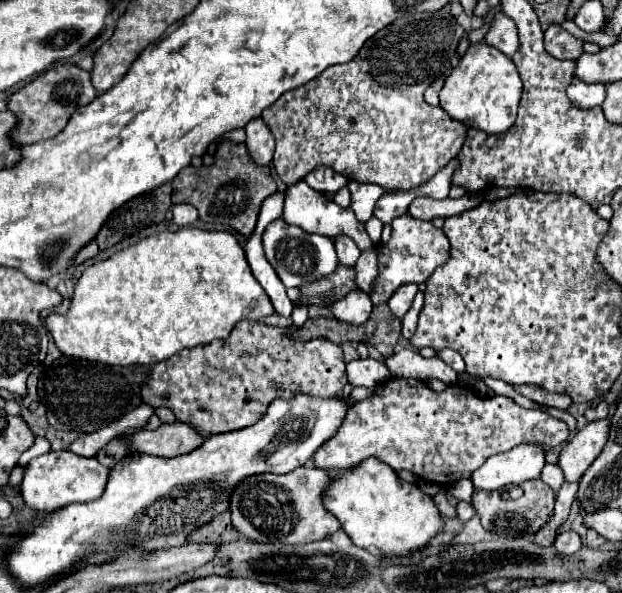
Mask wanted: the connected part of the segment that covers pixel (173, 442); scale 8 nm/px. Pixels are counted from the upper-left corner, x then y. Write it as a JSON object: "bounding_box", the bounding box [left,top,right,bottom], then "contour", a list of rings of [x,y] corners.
{"bounding_box":[130,422,206,456],"contour":[[[190,422],[162,424],[158,430],[138,432],[130,440],[130,452],[144,452],[156,456],[180,456],[198,448],[206,438]]]}

